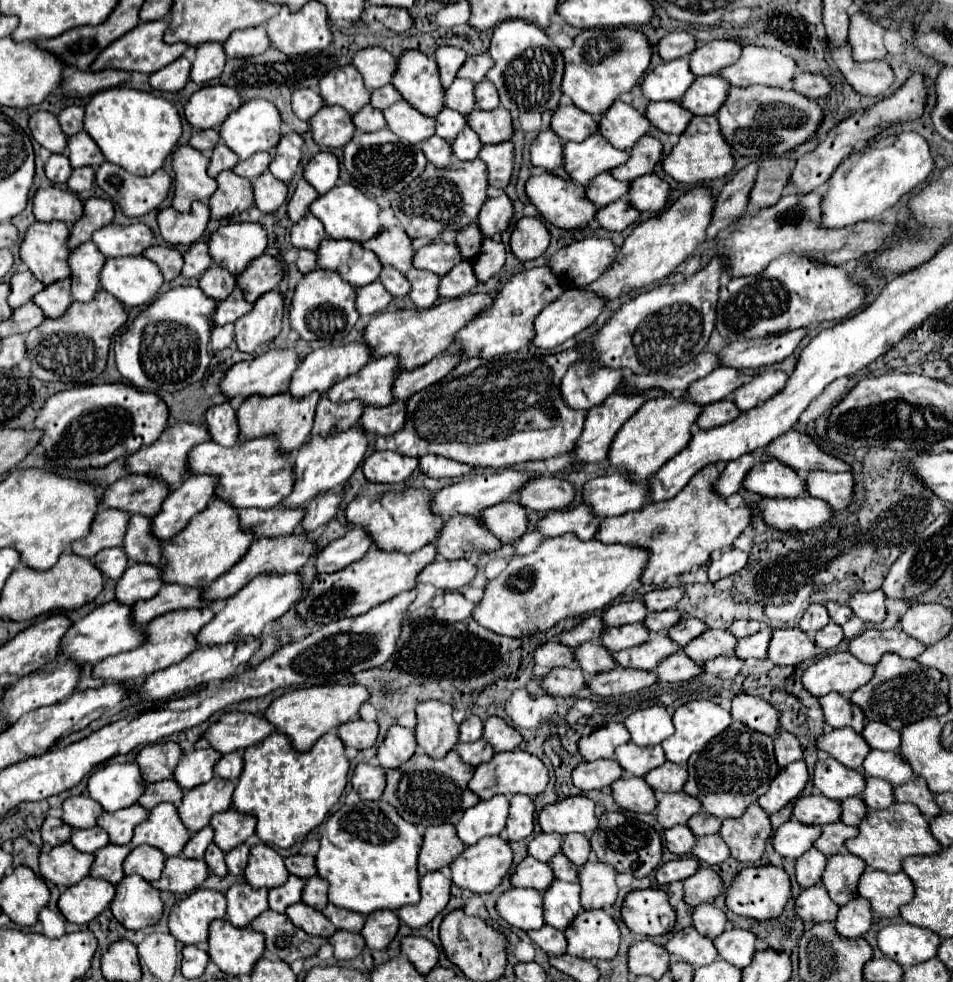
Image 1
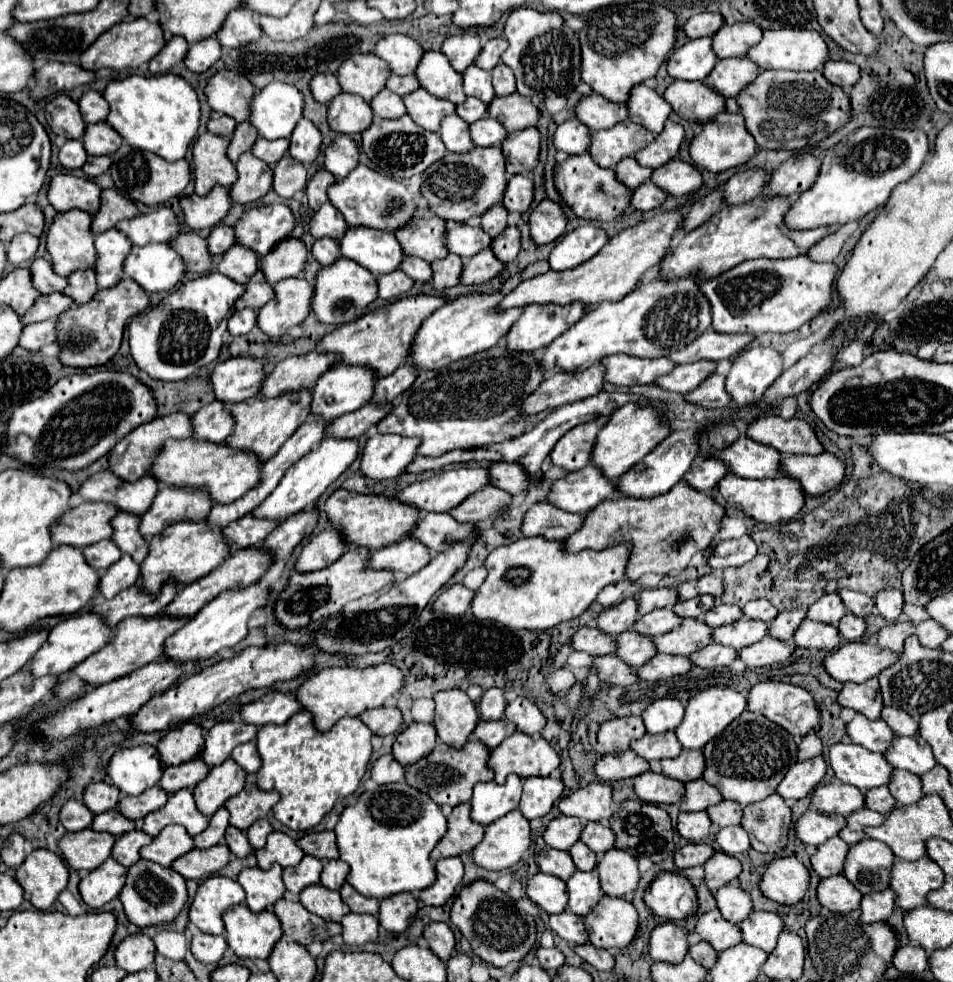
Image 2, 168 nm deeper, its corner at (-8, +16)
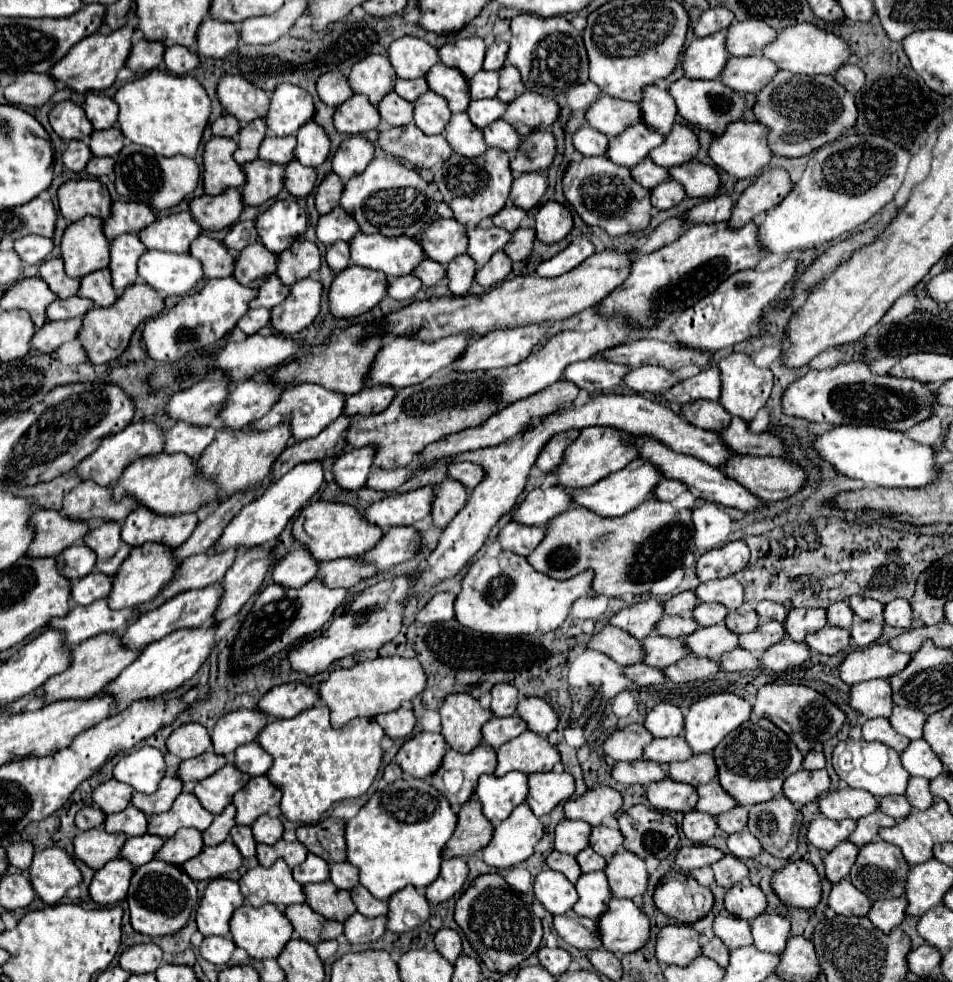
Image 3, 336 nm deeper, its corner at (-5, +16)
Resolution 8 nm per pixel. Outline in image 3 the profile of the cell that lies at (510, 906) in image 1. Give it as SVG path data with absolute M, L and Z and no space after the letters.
M542 870L536 876L534 894L544 904L544 908L554 916L568 912L578 900L574 884L562 872L556 870Z

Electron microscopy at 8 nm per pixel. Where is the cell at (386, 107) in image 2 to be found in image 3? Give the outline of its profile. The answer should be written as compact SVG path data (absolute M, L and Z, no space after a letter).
M390 92L388 96L384 96L384 100L378 104L378 112L382 116L384 122L388 122L390 126L404 126L410 124L414 120L414 104L400 98L396 92Z

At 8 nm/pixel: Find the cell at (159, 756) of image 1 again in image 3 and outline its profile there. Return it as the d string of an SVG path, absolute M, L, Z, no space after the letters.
M192 722L176 728L170 734L166 746L168 752L180 756L182 760L188 760L212 750L212 740L210 740L210 732L202 724Z

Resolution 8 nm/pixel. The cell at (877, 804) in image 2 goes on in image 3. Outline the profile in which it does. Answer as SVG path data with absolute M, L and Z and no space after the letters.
M884 796L880 798L880 812L896 820L904 820L912 812L912 806L908 804L906 796Z

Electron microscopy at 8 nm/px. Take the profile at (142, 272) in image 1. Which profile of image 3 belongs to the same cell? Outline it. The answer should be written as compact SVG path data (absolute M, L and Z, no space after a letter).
M148 250L138 262L138 276L162 296L186 296L204 280L202 264L192 254Z

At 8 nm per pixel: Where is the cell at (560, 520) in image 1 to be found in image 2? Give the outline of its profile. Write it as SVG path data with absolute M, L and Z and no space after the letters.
M547 502L531 506L523 520L523 536L545 536L549 540L563 540L575 534L583 526L585 514L563 512L561 508L551 508Z

